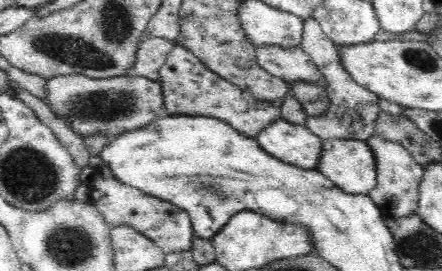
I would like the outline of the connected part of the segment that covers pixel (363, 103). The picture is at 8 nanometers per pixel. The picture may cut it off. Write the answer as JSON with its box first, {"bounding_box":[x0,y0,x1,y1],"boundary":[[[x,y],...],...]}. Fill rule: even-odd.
{"bounding_box":[300,18,380,140],"boundary":[[[308,18],[304,23],[304,34],[300,46],[310,55],[313,63],[325,76],[325,90],[329,96],[329,107],[321,115],[307,115],[305,125],[311,133],[323,140],[328,139],[363,139],[368,140],[376,135],[376,123],[380,108],[380,97],[359,85],[345,69],[341,59],[340,46],[333,43],[321,30],[319,23]]]}

